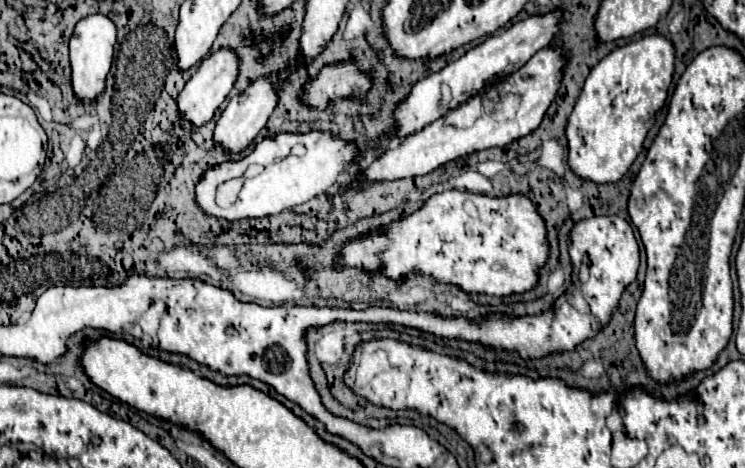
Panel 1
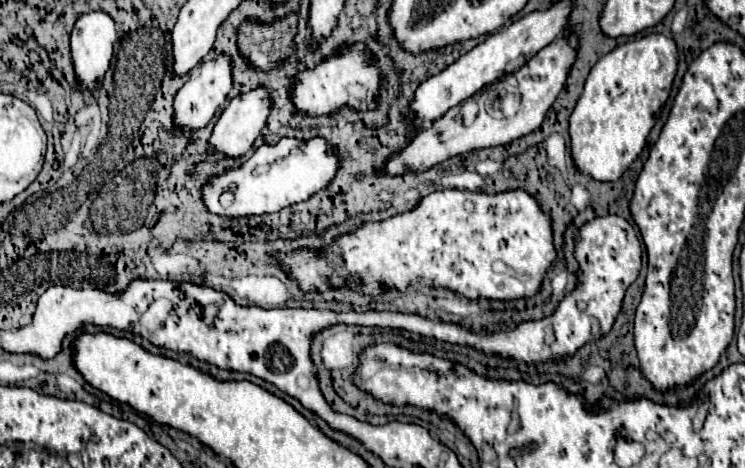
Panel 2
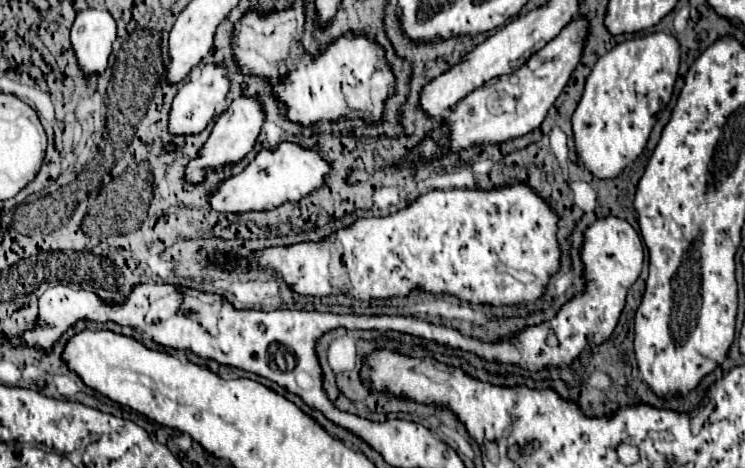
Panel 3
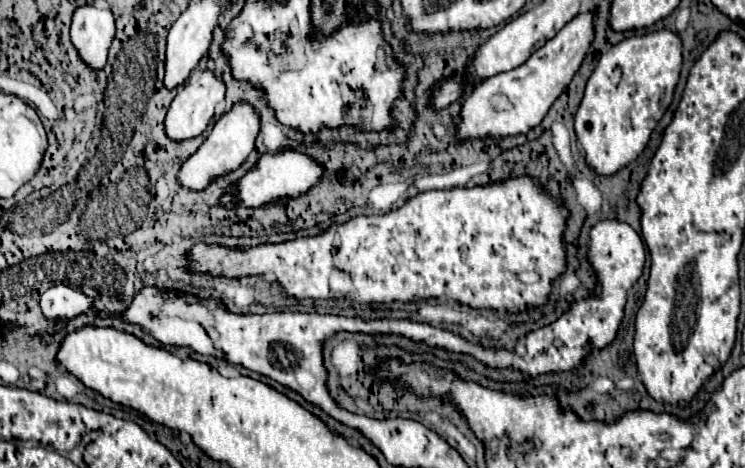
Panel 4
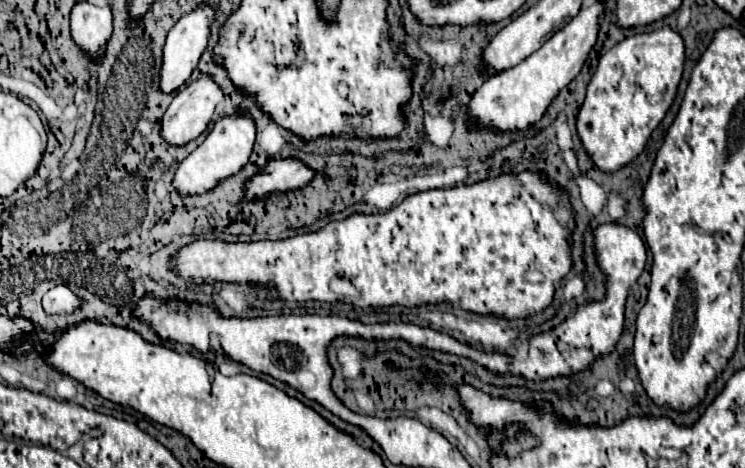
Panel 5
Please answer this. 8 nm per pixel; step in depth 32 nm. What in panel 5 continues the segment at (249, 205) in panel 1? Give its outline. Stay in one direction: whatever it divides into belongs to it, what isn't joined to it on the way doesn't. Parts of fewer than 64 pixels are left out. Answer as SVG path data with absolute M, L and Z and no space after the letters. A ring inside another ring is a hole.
M268 160L264 170L246 184L246 198L264 198L270 192L298 190L314 178L314 170L300 160Z

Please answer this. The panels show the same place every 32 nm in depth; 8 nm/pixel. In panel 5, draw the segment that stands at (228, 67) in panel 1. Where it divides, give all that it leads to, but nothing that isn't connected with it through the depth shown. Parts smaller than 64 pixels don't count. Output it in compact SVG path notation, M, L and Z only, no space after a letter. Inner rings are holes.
M200 76L198 80L190 82L188 86L184 86L172 100L172 104L168 106L168 110L164 112L162 118L162 126L160 126L160 136L164 138L166 144L170 146L184 146L190 140L196 140L206 128L208 122L214 118L216 106L224 100L222 90L216 86L216 82L212 82L210 76Z

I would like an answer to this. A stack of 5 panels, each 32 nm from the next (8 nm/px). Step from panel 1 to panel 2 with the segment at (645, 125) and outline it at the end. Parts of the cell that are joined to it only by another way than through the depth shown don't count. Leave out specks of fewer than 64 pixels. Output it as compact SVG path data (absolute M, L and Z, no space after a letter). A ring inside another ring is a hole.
M648 34L644 38L630 40L626 44L616 46L606 56L602 56L590 70L584 84L584 92L570 116L572 158L576 168L588 172L594 180L600 182L618 180L646 146L648 134L656 122L656 112L670 98L676 70L678 70L678 48L674 38L664 34Z

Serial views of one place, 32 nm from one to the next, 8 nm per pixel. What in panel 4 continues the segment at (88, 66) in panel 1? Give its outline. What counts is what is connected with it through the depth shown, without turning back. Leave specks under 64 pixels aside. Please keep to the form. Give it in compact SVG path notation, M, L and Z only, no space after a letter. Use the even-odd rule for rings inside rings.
M90 4L74 10L72 16L72 44L78 48L80 58L94 70L104 68L110 42L114 40L114 16L110 8L100 10Z

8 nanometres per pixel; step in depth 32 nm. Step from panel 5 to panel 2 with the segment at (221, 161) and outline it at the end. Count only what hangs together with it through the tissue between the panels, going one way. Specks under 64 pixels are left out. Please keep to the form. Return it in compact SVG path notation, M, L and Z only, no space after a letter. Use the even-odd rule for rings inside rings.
M256 88L256 90L250 90L248 94L232 98L230 106L220 114L220 118L214 126L214 132L208 140L206 160L218 162L222 158L240 158L242 154L246 154L252 148L254 140L258 138L260 130L264 128L268 112L270 112L270 100L268 100L268 92L264 88Z

